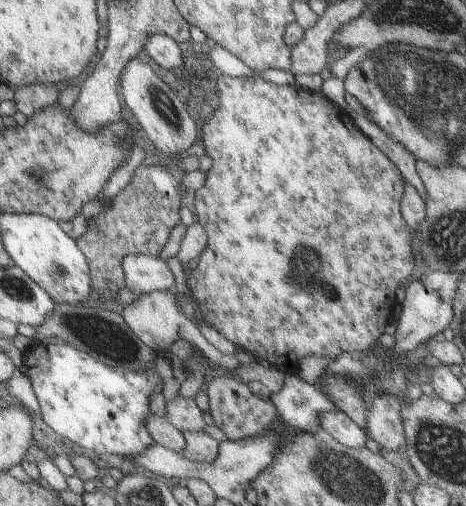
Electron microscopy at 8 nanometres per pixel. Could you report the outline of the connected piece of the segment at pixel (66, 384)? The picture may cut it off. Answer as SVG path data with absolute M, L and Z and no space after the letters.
M55 340L39 342L36 347L27 351L23 368L31 379L40 402L42 420L51 430L58 432L63 439L69 439L75 446L91 450L97 455L119 454L133 457L148 450L155 443L146 424L150 412L150 396L155 391L160 391L161 376L155 367L140 373L126 368L115 368L93 358L89 353L77 350L65 341Z

